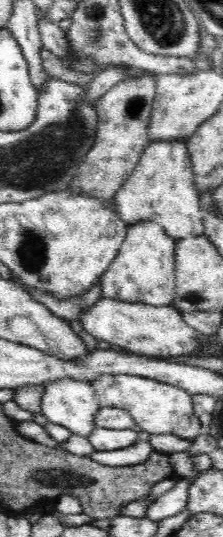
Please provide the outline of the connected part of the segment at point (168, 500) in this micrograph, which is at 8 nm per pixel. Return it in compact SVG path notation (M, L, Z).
M177 477L177 486L169 493L161 495L157 501L153 501L147 509L147 515L151 520L161 521L167 517L173 517L187 509L189 478Z

